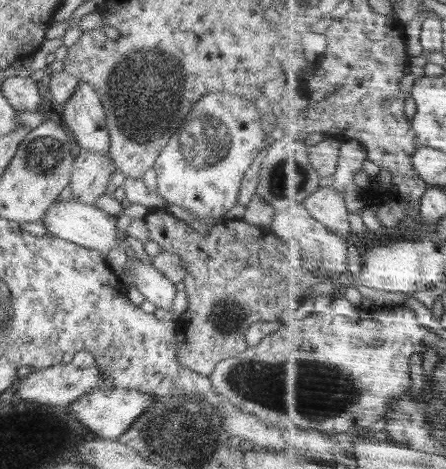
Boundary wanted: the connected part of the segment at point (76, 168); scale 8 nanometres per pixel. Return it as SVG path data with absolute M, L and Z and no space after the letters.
M81 149L73 161L69 184L74 200L94 206L100 195L107 191L114 171L115 166L111 158Z

